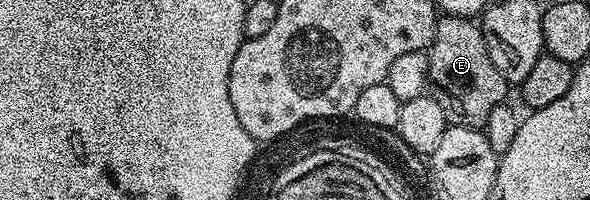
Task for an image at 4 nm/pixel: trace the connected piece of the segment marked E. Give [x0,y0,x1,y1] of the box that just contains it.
[427,17,511,127]

